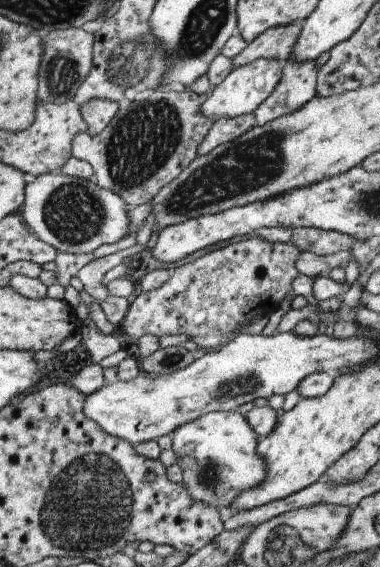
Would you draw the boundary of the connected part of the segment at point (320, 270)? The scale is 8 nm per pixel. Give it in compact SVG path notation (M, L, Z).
M347 250L328 256L320 256L313 252L301 252L296 259L296 268L300 274L308 275L314 280L316 277L328 275L334 267L342 265L345 268L351 259L353 259L351 251L348 252Z

